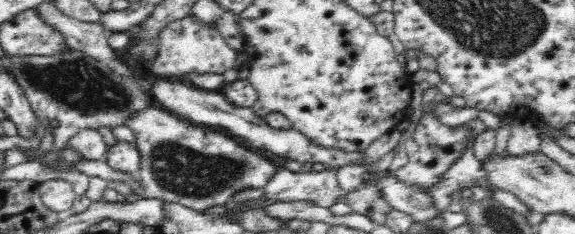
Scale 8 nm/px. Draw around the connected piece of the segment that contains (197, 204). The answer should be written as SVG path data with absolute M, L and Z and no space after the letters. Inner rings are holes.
M158 105L140 111L132 116L127 126L135 134L136 146L141 155L139 177L142 183L140 199L160 199L191 208L195 211L207 211L212 207L227 205L239 192L246 188L264 188L269 178L279 170L271 160L243 148L233 137L207 130L201 125L194 125Z

